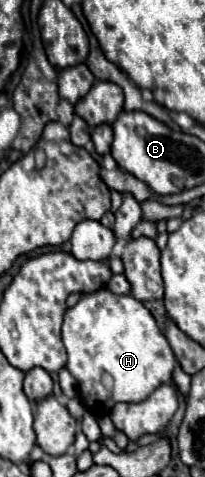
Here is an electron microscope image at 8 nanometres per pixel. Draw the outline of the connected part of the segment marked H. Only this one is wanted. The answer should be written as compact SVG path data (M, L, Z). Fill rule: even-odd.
M101 289L97 293L83 295L79 299L79 303L65 313L65 321L63 321L61 331L63 331L65 349L69 355L67 369L79 383L79 395L81 395L81 401L85 403L87 411L97 415L97 417L109 415L109 411L115 407L115 403L145 401L159 385L173 383L175 355L173 355L165 335L157 327L157 321L151 315L151 311L145 305L141 305L141 301L137 301L129 295L119 297L119 295L111 293L109 289ZM103 373L113 377L111 389L103 385Z

